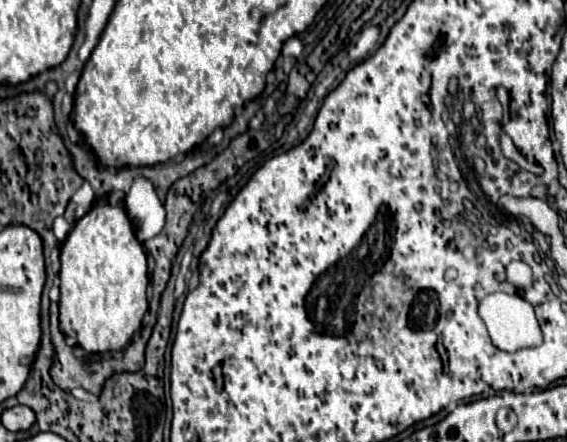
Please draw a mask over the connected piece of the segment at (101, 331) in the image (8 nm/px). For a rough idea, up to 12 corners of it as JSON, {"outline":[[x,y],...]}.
{"outline":[[97,200],[61,246],[61,330],[121,350],[147,310],[125,202]]}

